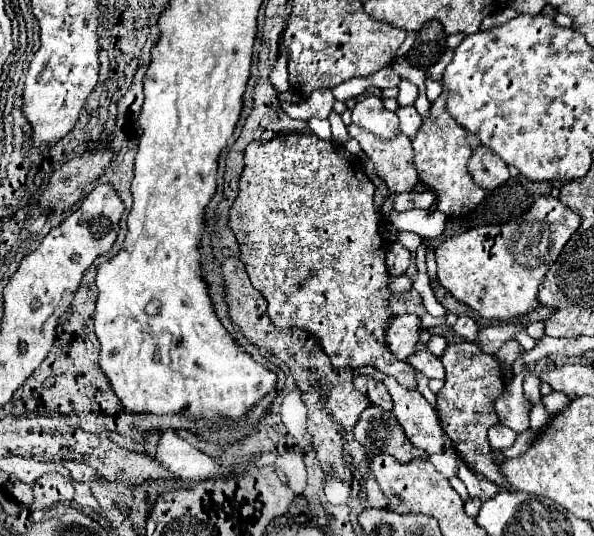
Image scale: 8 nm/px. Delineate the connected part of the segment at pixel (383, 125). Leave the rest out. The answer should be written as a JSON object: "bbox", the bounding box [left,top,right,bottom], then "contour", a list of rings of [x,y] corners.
{"bbox":[352,95,398,139],"contour":[[[366,95],[352,109],[352,123],[368,129],[380,139],[394,139],[398,135],[398,117],[386,111],[380,97]]]}

